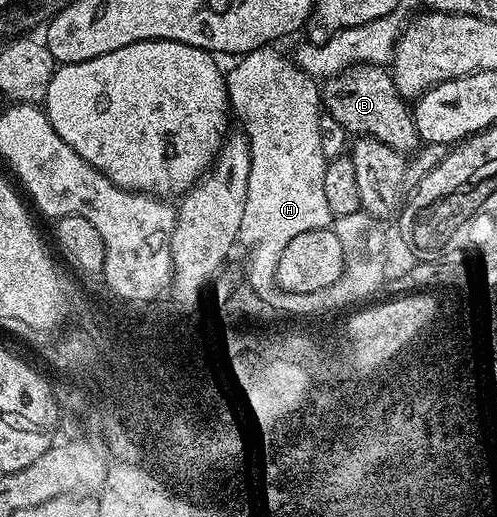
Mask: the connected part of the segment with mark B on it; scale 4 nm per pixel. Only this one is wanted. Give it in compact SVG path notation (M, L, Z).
M353 66L327 79L322 86L322 106L327 117L338 120L349 135L373 138L405 156L415 155L422 145L413 111L384 66Z

